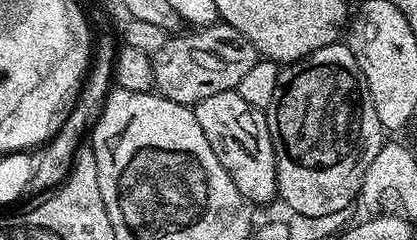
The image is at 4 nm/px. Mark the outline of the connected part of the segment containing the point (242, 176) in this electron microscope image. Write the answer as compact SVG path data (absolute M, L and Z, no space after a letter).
M235 90L203 98L203 102L195 105L193 113L207 142L211 142L211 150L215 150L215 158L219 158L223 170L231 174L231 182L235 182L239 194L253 206L274 199L277 196L277 163L268 115L251 106L251 102L243 102Z

